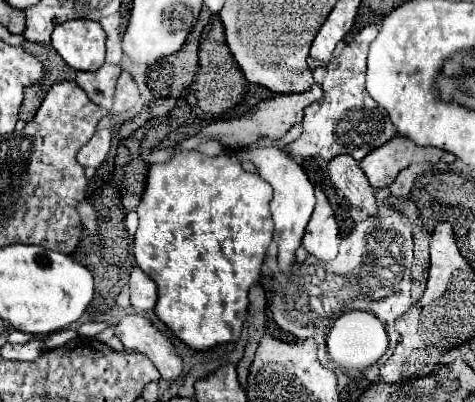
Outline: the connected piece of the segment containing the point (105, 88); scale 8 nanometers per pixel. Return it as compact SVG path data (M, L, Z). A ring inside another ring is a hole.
M104 63L98 71L92 71L92 73L78 71L76 83L88 93L88 97L96 105L104 109L112 109L112 95L114 95L114 87L116 87L120 73L122 73L120 65Z

